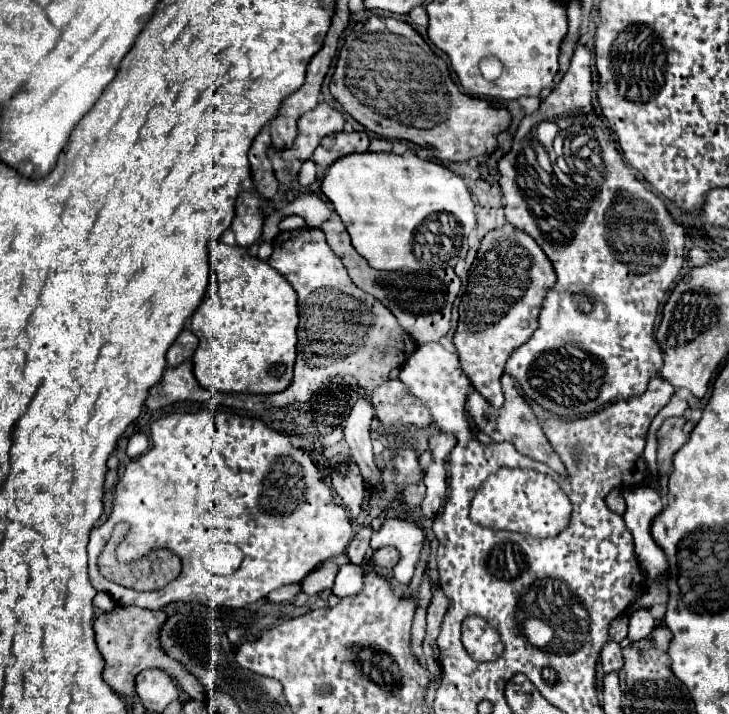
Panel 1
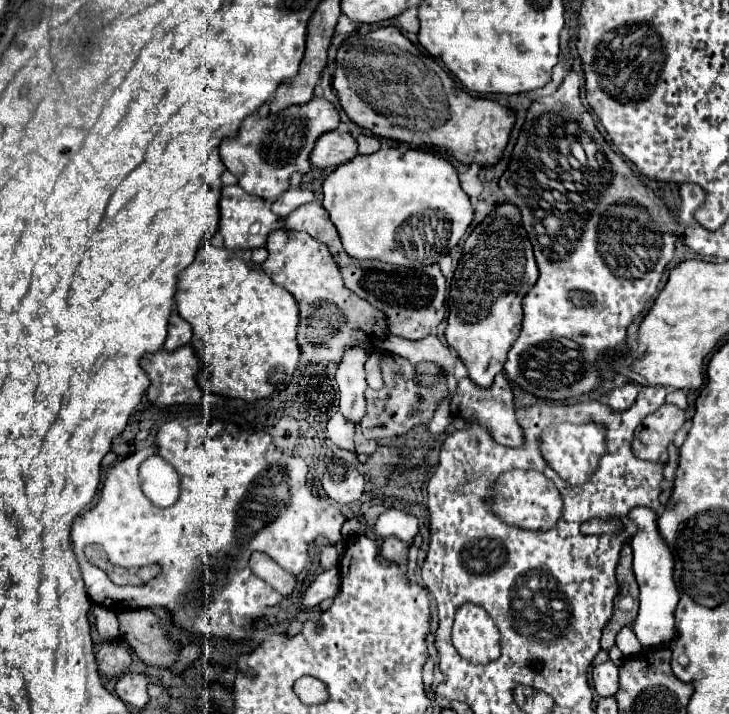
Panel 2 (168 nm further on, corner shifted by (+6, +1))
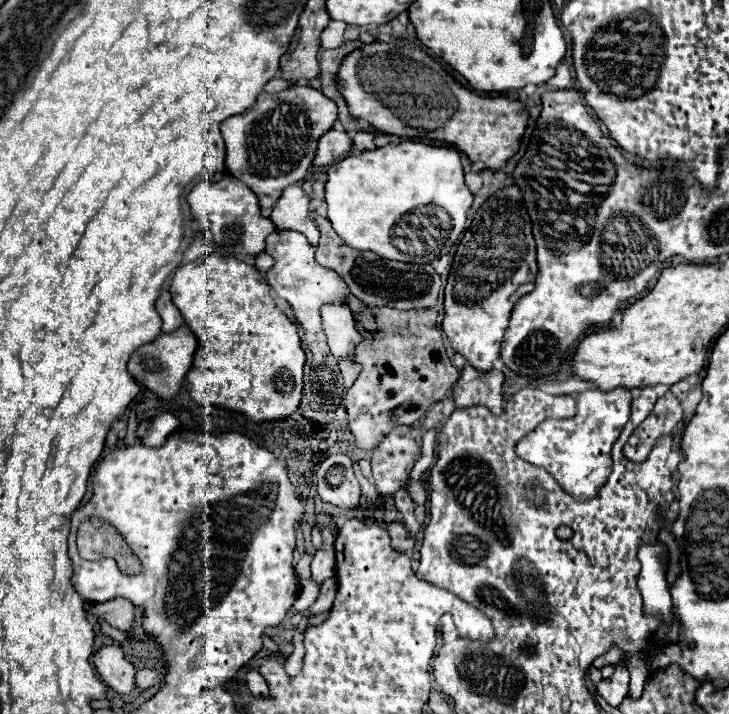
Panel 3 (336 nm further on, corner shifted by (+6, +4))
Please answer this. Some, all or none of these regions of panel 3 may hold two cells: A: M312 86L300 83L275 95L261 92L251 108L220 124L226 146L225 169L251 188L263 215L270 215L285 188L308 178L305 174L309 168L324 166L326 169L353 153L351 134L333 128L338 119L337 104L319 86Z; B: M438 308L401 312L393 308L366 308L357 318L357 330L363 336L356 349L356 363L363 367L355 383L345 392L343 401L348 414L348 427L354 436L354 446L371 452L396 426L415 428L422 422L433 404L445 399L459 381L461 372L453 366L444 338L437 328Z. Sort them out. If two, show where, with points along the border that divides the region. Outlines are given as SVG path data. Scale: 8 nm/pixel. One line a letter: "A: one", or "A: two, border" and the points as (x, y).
A: two, border (332, 128), (317, 142), (311, 162), (313, 167)
B: one

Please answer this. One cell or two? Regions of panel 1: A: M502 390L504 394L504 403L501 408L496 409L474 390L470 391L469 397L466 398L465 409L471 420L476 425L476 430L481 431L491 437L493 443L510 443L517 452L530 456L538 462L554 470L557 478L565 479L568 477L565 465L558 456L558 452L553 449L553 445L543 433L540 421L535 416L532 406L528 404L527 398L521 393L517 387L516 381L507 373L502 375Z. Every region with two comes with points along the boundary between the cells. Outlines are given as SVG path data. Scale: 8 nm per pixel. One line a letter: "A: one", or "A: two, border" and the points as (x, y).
A: one

